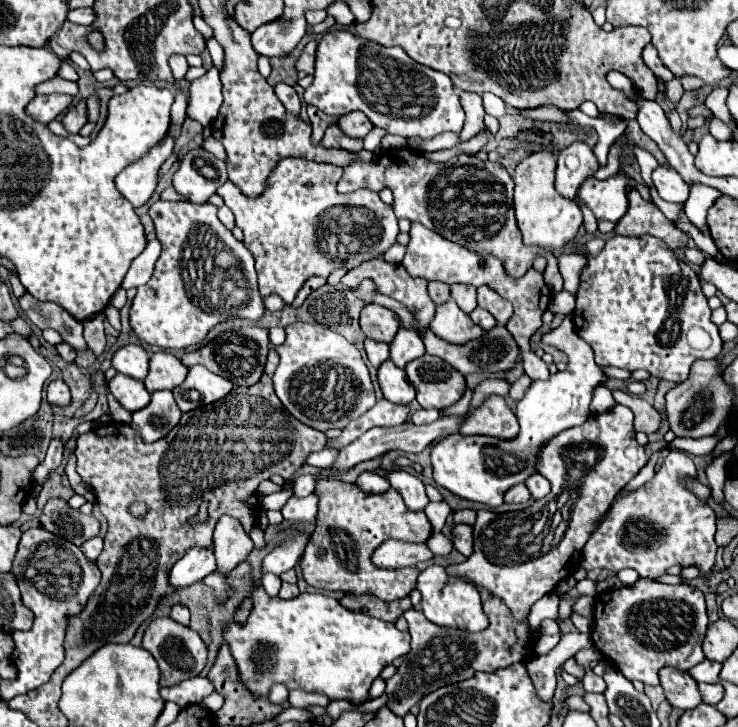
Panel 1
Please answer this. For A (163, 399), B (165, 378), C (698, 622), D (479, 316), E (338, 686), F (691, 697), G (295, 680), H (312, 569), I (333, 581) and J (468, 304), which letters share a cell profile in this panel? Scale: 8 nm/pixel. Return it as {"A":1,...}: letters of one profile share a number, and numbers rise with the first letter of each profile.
{"A":1,"B":2,"C":3,"D":4,"E":5,"F":6,"G":5,"H":7,"I":7,"J":8}

